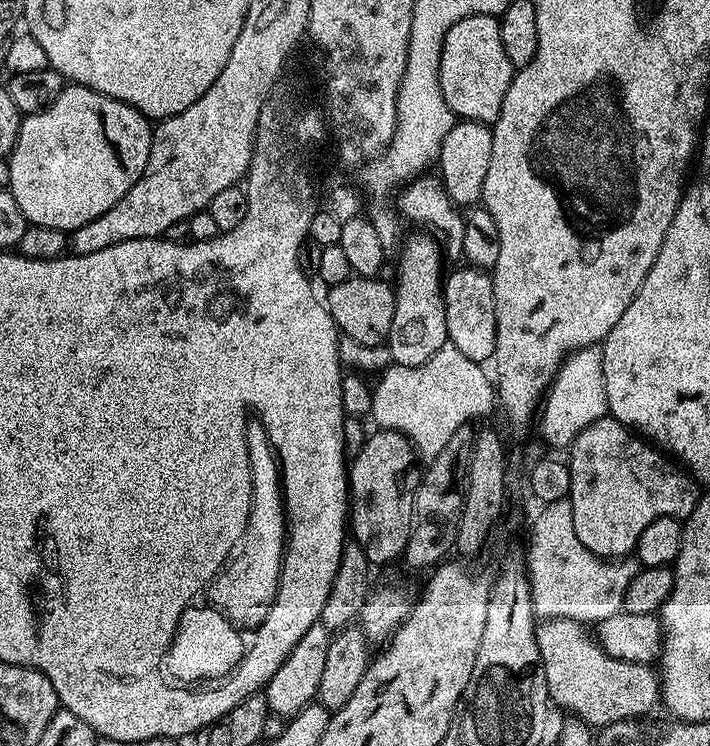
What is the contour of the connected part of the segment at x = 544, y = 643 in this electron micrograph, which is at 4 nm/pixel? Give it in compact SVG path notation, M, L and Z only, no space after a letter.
M566 617L541 619L535 625L536 646L540 655L540 671L548 687L548 698L553 705L565 708L575 719L586 722L593 729L633 718L644 718L660 700L660 678L655 667L634 662L622 662L602 650L595 635L583 623Z

